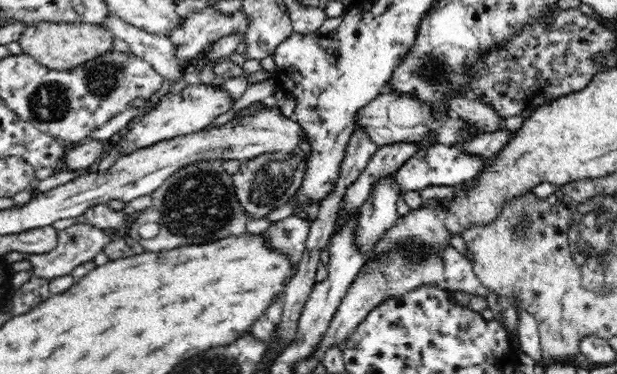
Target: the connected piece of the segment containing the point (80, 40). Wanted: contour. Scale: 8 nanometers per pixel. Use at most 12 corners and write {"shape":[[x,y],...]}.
{"shape":[[103,25],[24,28],[22,52],[51,70],[73,70],[113,51]]}

